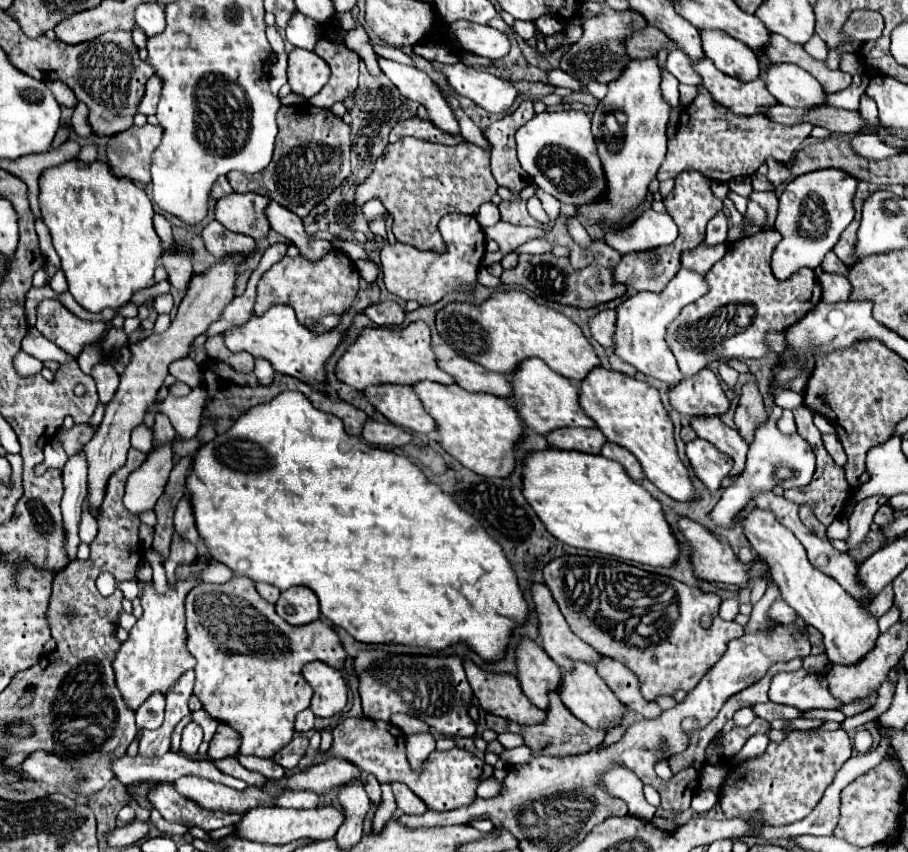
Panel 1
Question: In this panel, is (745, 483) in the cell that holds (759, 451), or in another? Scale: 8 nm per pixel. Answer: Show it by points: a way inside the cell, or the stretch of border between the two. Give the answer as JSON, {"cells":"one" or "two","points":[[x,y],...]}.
{"cells":"one","points":[[753,467]]}

